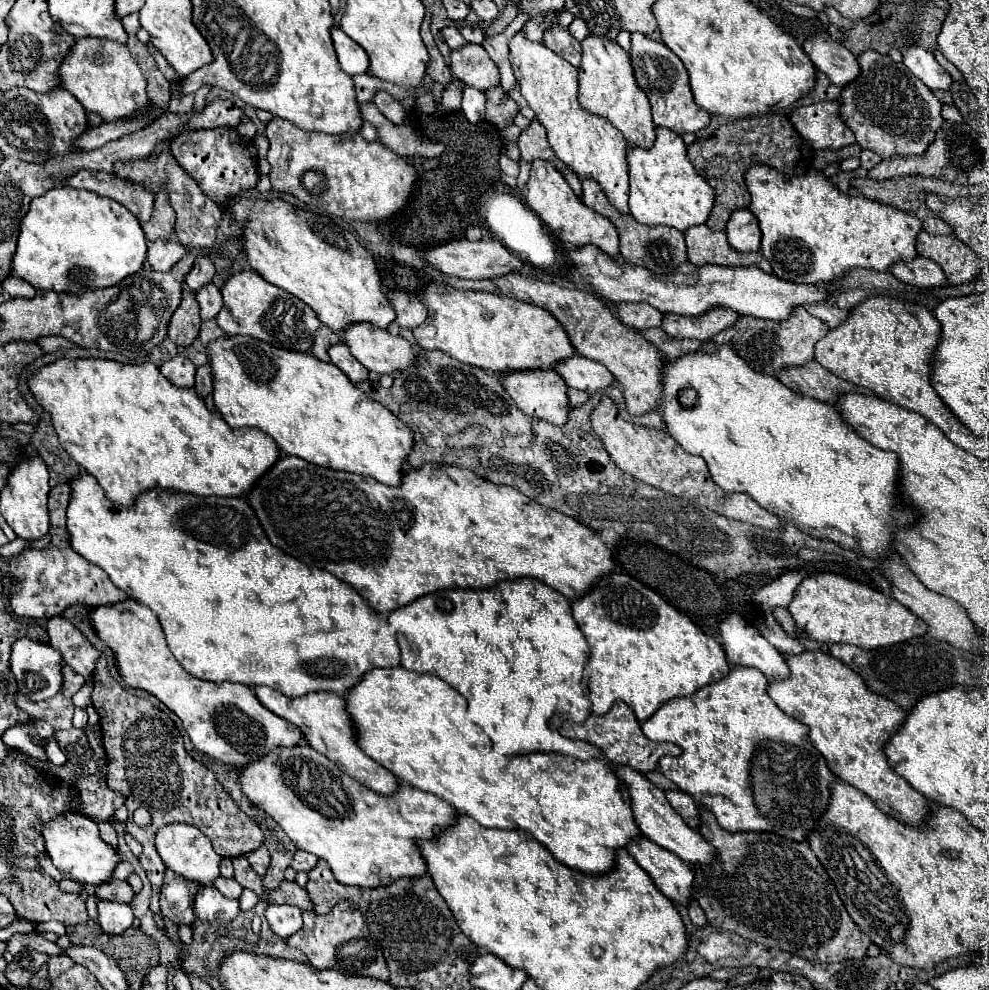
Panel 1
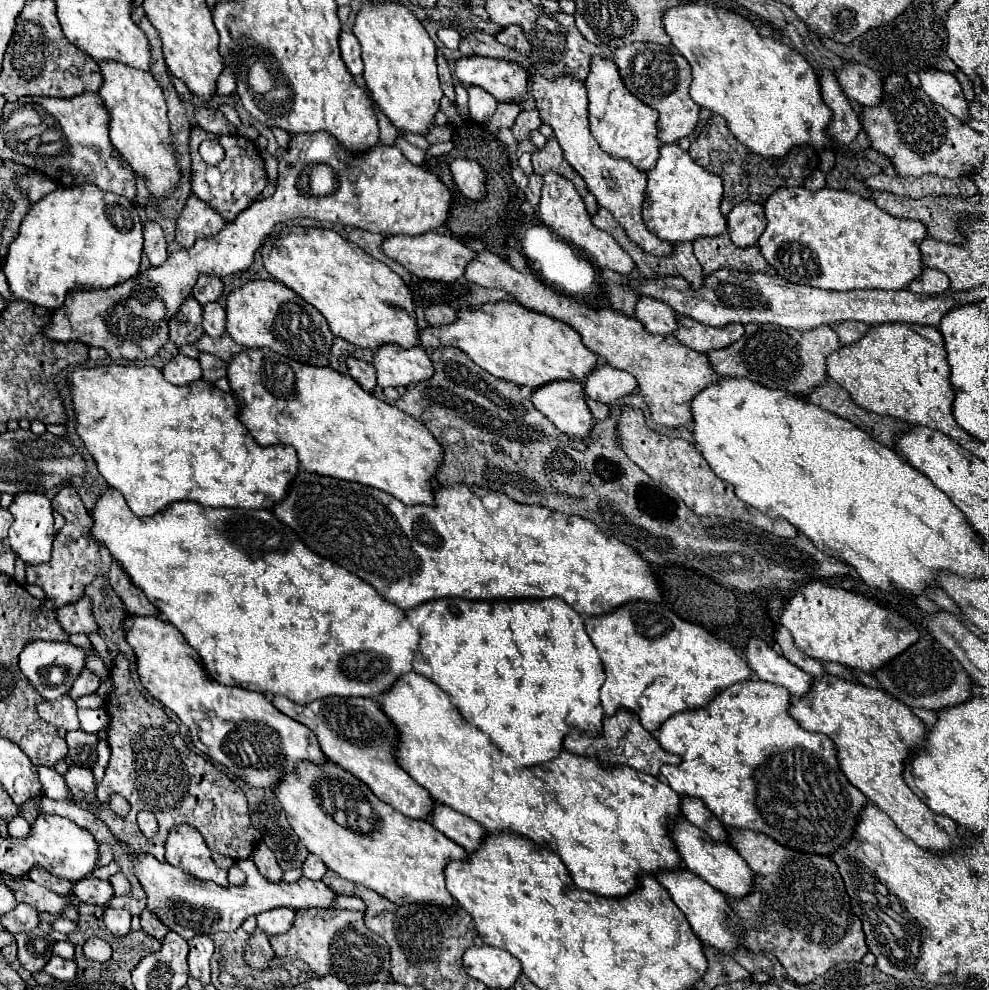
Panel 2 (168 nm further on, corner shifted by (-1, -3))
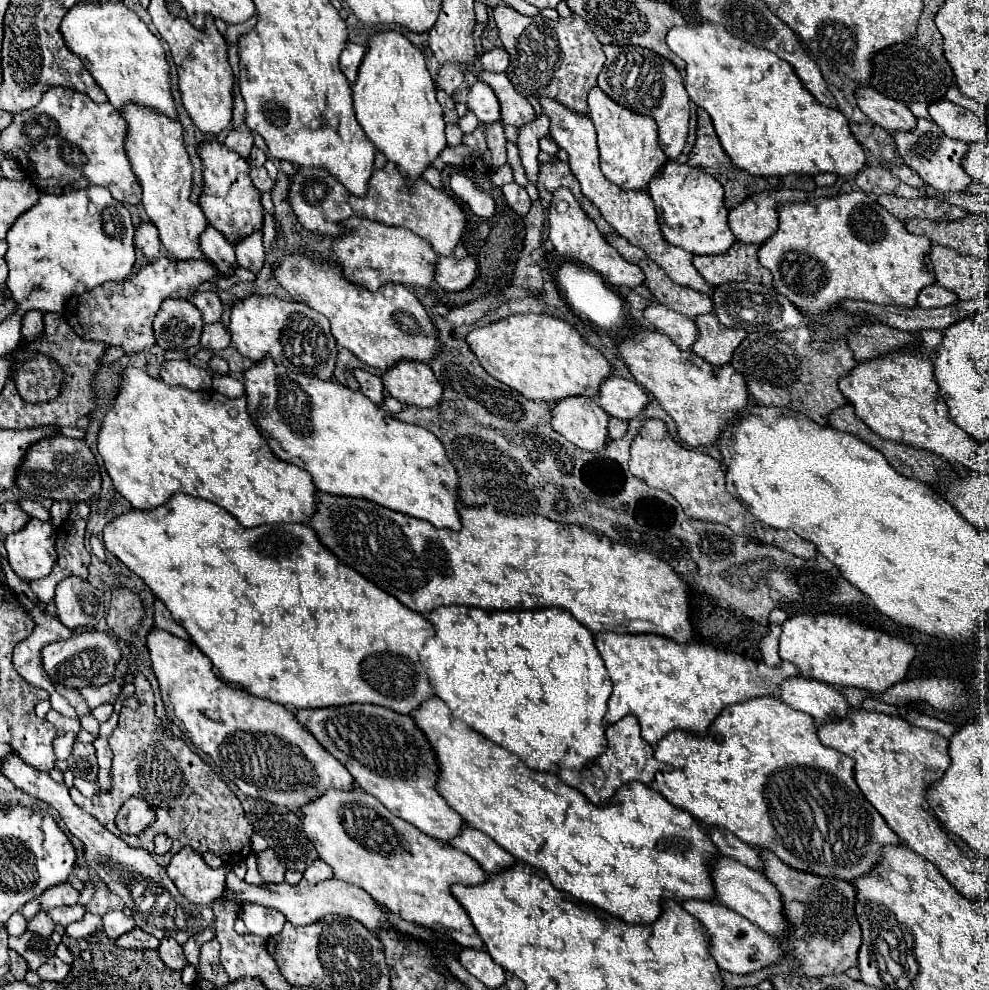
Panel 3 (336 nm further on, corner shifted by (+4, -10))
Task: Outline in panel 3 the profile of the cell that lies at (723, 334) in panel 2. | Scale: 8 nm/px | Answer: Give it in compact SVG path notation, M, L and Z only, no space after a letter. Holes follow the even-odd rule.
M714 313L696 317L696 327L700 331L698 341L692 347L692 353L706 359L710 365L726 365L732 359L734 349L748 335L744 329L728 329L718 323Z

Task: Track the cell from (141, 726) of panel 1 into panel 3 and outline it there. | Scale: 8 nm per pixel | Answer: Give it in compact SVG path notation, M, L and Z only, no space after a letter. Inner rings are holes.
M136 673L134 687L136 697L140 699L140 707L136 711L124 707L116 729L108 737L108 745L114 753L112 791L98 793L88 799L74 787L70 791L72 799L84 811L92 813L102 823L108 825L114 823L118 809L132 795L142 797L146 803L156 807L158 817L146 831L142 831L140 835L120 833L120 837L132 847L146 849L158 865L166 867L170 863L170 857L174 857L186 845L200 855L212 851L220 855L226 865L236 865L244 861L252 849L250 845L252 825L246 819L242 803L238 801L234 791L214 773L214 769L196 751L188 747L188 743L182 737L170 735L162 727L162 721L154 713L154 691L142 673ZM156 833L168 833L174 839L172 849L164 855L158 855L154 851Z

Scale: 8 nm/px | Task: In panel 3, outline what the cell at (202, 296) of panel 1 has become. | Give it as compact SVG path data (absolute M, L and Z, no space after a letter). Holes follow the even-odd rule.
M222 323L204 325L200 345L204 349L210 349L210 351L222 351L230 345L230 333L228 333L228 329L222 327Z

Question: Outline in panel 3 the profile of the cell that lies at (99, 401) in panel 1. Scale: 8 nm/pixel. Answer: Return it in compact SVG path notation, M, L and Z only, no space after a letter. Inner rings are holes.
M128 367L124 371L122 389L106 413L98 451L106 463L114 487L136 509L154 509L164 505L172 495L184 493L212 501L232 513L244 527L278 525L278 523L306 523L314 515L314 495L318 489L308 471L280 461L268 447L246 411L244 397L224 397L218 391L192 391L186 387L170 387L160 379L146 375L140 369Z

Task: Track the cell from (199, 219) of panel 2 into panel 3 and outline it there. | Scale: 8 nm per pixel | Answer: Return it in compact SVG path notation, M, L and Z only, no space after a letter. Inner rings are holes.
M212 225L206 227L206 231L200 237L200 245L202 251L206 253L206 257L216 265L216 269L222 275L232 275L238 267L236 263L236 255L234 255L234 245L228 243L224 239L224 235L220 231L216 231Z

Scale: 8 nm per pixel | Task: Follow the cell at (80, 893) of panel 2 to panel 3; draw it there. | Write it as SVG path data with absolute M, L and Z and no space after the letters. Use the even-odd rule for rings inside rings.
M58 883L54 887L48 887L40 895L40 911L50 911L54 907L76 905L76 903L78 903L78 891L70 883Z

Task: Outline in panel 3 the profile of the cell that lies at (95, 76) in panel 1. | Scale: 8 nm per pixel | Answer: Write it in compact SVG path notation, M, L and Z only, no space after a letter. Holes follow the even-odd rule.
M128 105L122 111L122 117L128 121L126 133L126 155L132 163L134 173L142 185L142 205L152 223L160 231L160 241L166 251L176 261L188 259L204 259L208 257L200 249L200 235L208 221L198 203L190 201L192 191L192 163L184 149L182 125L158 111L150 111L148 107Z

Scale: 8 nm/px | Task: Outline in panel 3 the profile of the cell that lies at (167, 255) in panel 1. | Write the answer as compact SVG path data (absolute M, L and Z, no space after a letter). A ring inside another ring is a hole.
M140 223L136 229L136 247L142 249L142 253L148 259L156 259L158 257L158 249L160 249L160 239L158 239L158 229L152 223Z

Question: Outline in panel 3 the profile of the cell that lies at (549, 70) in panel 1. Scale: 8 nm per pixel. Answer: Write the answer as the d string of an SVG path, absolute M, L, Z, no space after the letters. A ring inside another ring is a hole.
M544 99L542 101L542 109L544 109L544 115L548 115L552 119L550 137L568 153L568 157L570 157L568 163L572 167L574 177L582 185L582 193L600 209L602 217L616 229L616 233L626 237L632 245L640 247L654 263L658 263L668 273L668 277L672 281L712 297L714 285L702 281L702 275L698 275L696 267L692 265L692 257L694 255L684 251L684 249L680 249L680 247L668 245L666 239L662 239L662 231L660 231L660 225L658 225L658 215L656 215L656 209L654 209L654 203L652 203L648 191L644 191L644 193L642 191L622 191L620 187L616 187L614 183L610 183L602 175L600 165L598 165L596 131L594 131L592 121L582 117L582 115L576 115L574 111L568 111L566 107L562 107L560 103L556 103L552 99Z

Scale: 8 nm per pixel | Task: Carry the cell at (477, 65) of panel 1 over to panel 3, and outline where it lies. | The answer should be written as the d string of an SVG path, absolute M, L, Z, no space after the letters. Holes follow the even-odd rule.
M482 71L480 81L488 83L494 89L496 97L500 99L501 121L508 125L526 125L532 123L532 119L536 119L536 113L528 103L528 99L516 93L516 89L512 87L512 83L504 73Z

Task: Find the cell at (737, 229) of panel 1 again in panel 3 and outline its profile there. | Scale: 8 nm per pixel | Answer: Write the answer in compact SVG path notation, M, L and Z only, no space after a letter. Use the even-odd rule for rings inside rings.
M796 189L764 191L734 207L728 215L728 223L736 239L756 245L762 245L766 239L770 239L770 235L774 235L778 229L778 207L782 201L806 201L806 193Z

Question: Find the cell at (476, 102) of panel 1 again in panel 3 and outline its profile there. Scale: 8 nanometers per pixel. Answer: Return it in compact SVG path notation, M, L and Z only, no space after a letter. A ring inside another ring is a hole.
M478 81L470 87L468 93L468 109L478 117L480 123L494 123L500 121L500 103L492 87Z

